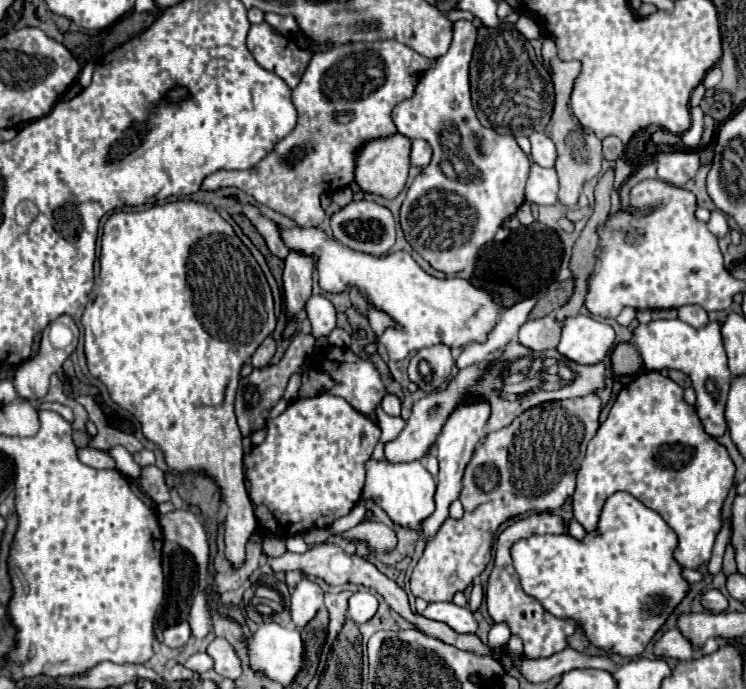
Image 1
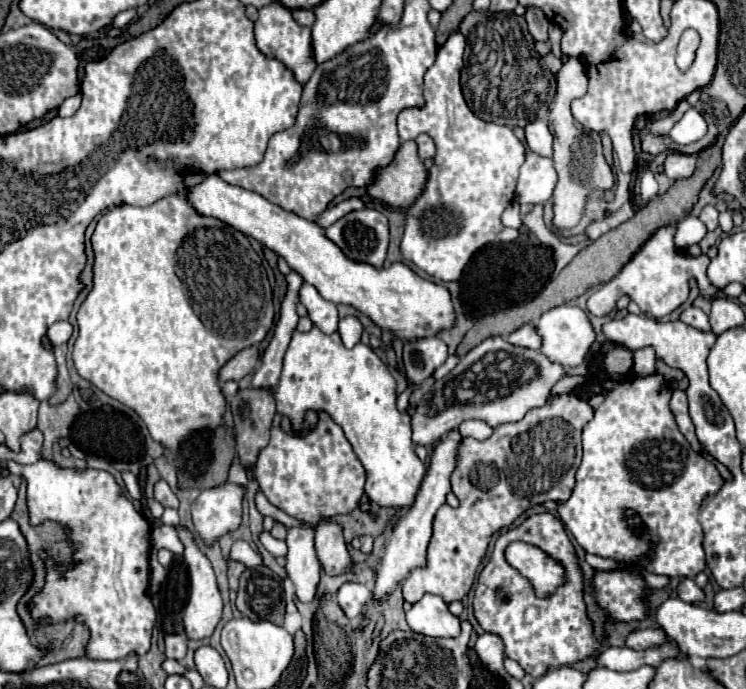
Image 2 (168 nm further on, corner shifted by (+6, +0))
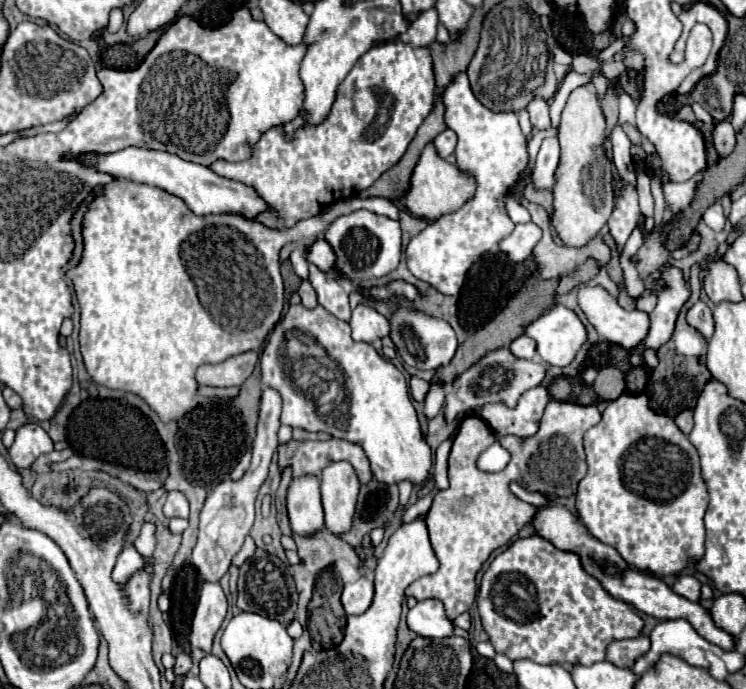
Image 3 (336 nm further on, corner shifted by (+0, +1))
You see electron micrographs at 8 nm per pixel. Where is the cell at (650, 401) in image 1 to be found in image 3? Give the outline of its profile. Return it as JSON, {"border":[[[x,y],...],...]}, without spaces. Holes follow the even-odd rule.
{"border":[[[624,392],[608,402],[602,420],[584,434],[588,456],[588,474],[580,480],[576,492],[576,512],[588,532],[618,550],[634,568],[654,576],[674,576],[684,568],[696,566],[704,556],[704,512],[708,506],[708,488],[700,478],[700,460],[688,436],[680,432],[672,418],[656,414],[648,406],[646,394]]]}

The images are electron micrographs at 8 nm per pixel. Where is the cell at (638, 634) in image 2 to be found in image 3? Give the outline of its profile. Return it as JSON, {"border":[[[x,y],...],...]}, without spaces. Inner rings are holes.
{"border":[[[636,636],[636,638],[630,638],[630,640],[618,640],[618,642],[612,642],[608,646],[606,660],[614,662],[616,666],[622,666],[622,668],[632,668],[634,660],[638,656],[642,656],[644,652],[648,652],[648,650],[650,650],[650,638],[648,636]]]}

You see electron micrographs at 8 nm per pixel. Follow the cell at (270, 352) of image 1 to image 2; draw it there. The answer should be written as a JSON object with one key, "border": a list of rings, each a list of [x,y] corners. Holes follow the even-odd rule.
{"border":[[[248,347],[242,349],[240,353],[236,353],[220,371],[218,371],[218,379],[220,383],[224,381],[240,381],[242,377],[246,377],[248,373],[254,371],[258,363],[258,347]]]}

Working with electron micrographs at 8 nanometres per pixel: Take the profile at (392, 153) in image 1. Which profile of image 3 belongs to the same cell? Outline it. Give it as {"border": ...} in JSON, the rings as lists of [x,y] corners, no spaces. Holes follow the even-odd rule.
{"border":[[[428,144],[420,158],[418,158],[418,164],[414,166],[412,170],[412,182],[410,182],[410,188],[408,188],[408,194],[404,194],[404,206],[406,210],[416,216],[416,218],[426,218],[426,220],[434,220],[446,212],[452,212],[452,210],[458,210],[472,194],[474,194],[474,182],[462,174],[454,164],[448,164],[446,160],[442,160],[438,154],[436,154],[436,148],[434,144]]]}

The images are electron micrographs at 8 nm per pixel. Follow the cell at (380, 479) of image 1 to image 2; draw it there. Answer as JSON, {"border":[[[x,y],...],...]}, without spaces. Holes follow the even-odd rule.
{"border":[[[312,325],[310,331],[302,333],[294,329],[290,347],[284,357],[284,369],[280,377],[280,385],[274,393],[276,401],[276,411],[284,417],[290,419],[292,431],[302,433],[304,427],[304,415],[306,411],[324,411],[330,415],[330,419],[340,425],[346,433],[346,439],[352,443],[354,453],[362,461],[366,469],[366,495],[370,497],[372,503],[378,503],[382,507],[410,507],[414,503],[414,497],[422,485],[426,467],[414,453],[414,443],[412,443],[412,427],[410,427],[410,415],[400,413],[396,407],[396,381],[384,361],[364,343],[354,345],[352,349],[346,349],[340,333],[334,331],[330,335],[322,333],[316,325]]]}

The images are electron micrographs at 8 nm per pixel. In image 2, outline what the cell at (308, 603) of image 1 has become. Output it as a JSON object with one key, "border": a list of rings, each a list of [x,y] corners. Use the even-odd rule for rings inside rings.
{"border":[[[308,523],[300,527],[288,527],[286,543],[288,543],[286,555],[288,577],[296,585],[298,599],[308,603],[314,599],[320,579],[320,561],[314,547],[314,527]]]}

